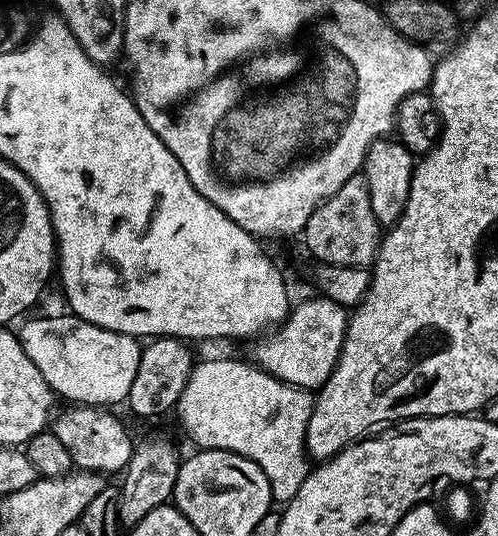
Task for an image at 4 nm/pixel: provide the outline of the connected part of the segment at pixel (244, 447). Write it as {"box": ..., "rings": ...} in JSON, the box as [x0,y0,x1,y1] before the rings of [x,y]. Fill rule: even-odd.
{"box":[176,359,313,505],"rings":[[[238,359],[195,362],[176,408],[176,416],[195,448],[224,451],[229,447],[260,465],[264,477],[268,477],[270,498],[278,505],[290,503],[306,480],[306,426],[313,412],[311,392],[272,377],[253,362],[241,363]],[[226,423],[234,423],[230,443],[226,443]]]}

